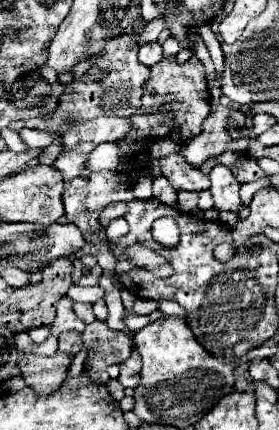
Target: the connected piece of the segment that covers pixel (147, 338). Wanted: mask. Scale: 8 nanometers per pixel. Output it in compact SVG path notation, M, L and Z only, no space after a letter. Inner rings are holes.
M164 316L150 322L142 330L134 332L134 344L144 362L140 386L156 386L156 382L168 382L168 378L180 378L184 370L196 370L196 366L210 366L210 362L214 362L214 358L196 342L194 334L180 316Z

